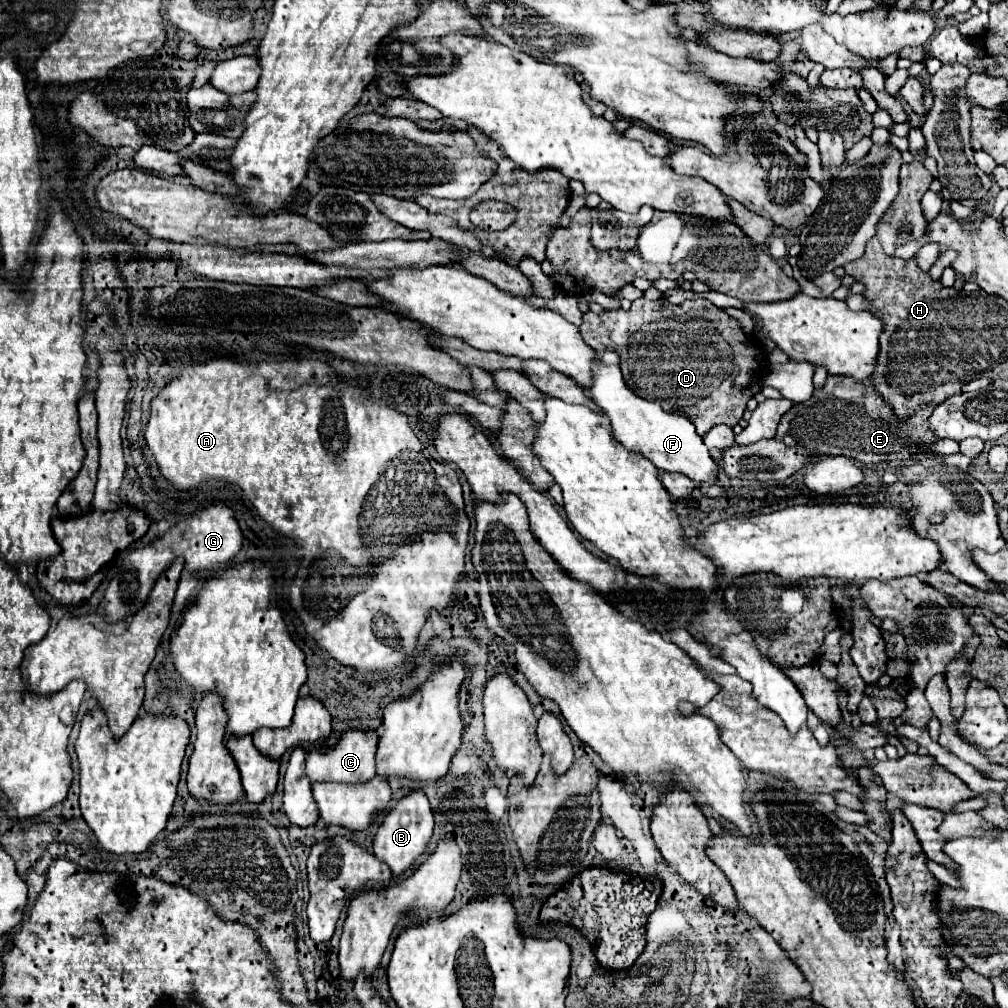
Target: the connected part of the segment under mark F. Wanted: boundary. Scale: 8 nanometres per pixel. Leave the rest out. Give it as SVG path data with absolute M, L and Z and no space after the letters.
M602 358L592 360L592 384L590 398L594 404L610 418L612 436L628 450L640 452L656 468L666 472L682 472L694 482L710 480L716 464L704 446L702 438L696 434L692 422L686 416L664 412L662 406L638 398L624 382L622 372L616 364L604 364Z

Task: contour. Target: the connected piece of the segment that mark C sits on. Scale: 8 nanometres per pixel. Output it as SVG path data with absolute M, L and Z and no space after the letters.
M350 730L340 738L340 742L332 750L326 750L326 746L322 746L320 750L312 750L306 756L306 778L310 780L310 784L316 784L316 782L366 784L376 776L376 764L374 764L376 744L378 744L376 732Z

